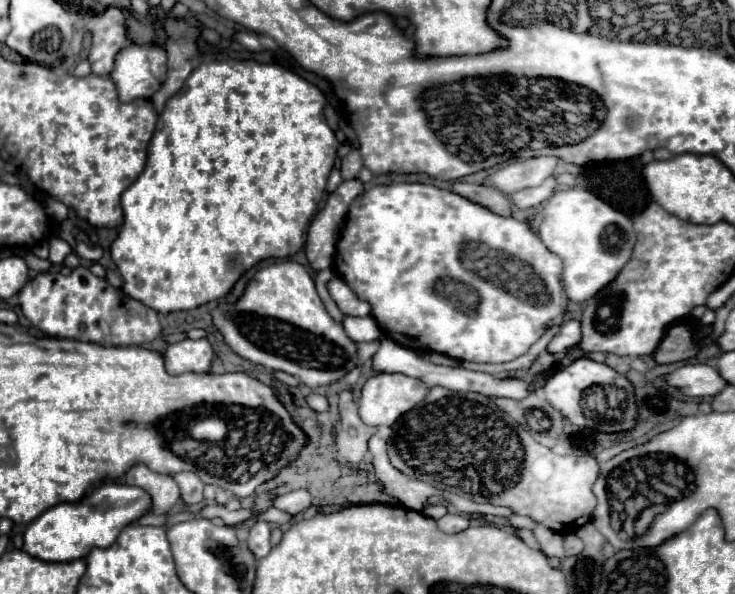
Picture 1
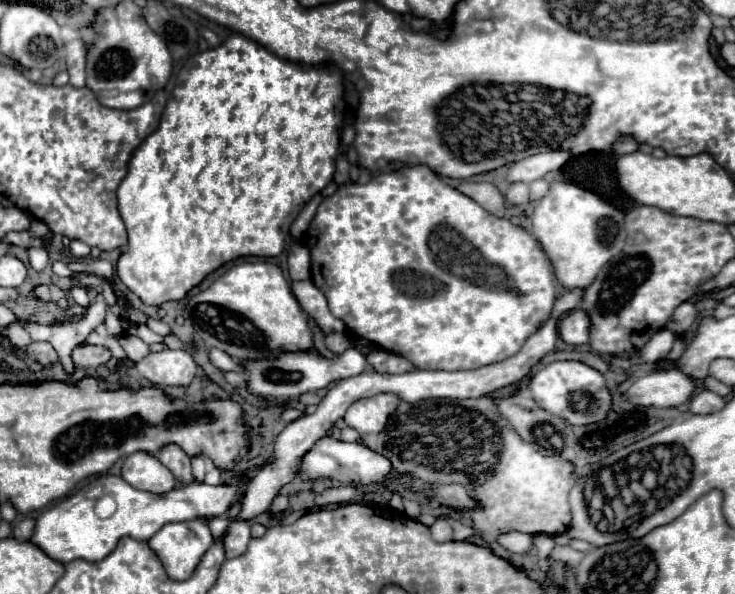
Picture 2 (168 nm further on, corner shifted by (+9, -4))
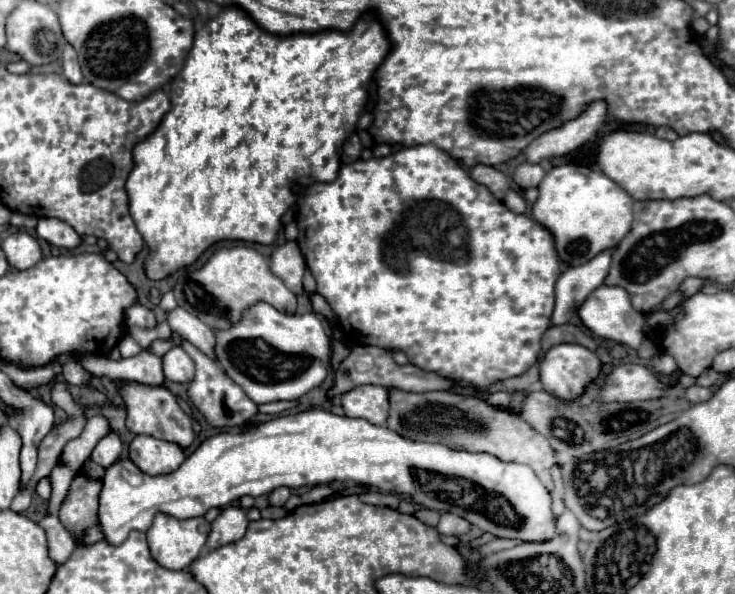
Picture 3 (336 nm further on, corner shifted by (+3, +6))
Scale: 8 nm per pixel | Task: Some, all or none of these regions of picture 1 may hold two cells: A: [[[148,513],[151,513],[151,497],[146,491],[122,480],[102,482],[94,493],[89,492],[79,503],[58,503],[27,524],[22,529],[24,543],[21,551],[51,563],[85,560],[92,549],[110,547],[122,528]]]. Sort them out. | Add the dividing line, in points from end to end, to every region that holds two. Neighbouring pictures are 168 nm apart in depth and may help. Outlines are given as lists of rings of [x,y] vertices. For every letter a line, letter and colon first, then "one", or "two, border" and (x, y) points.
A: one

